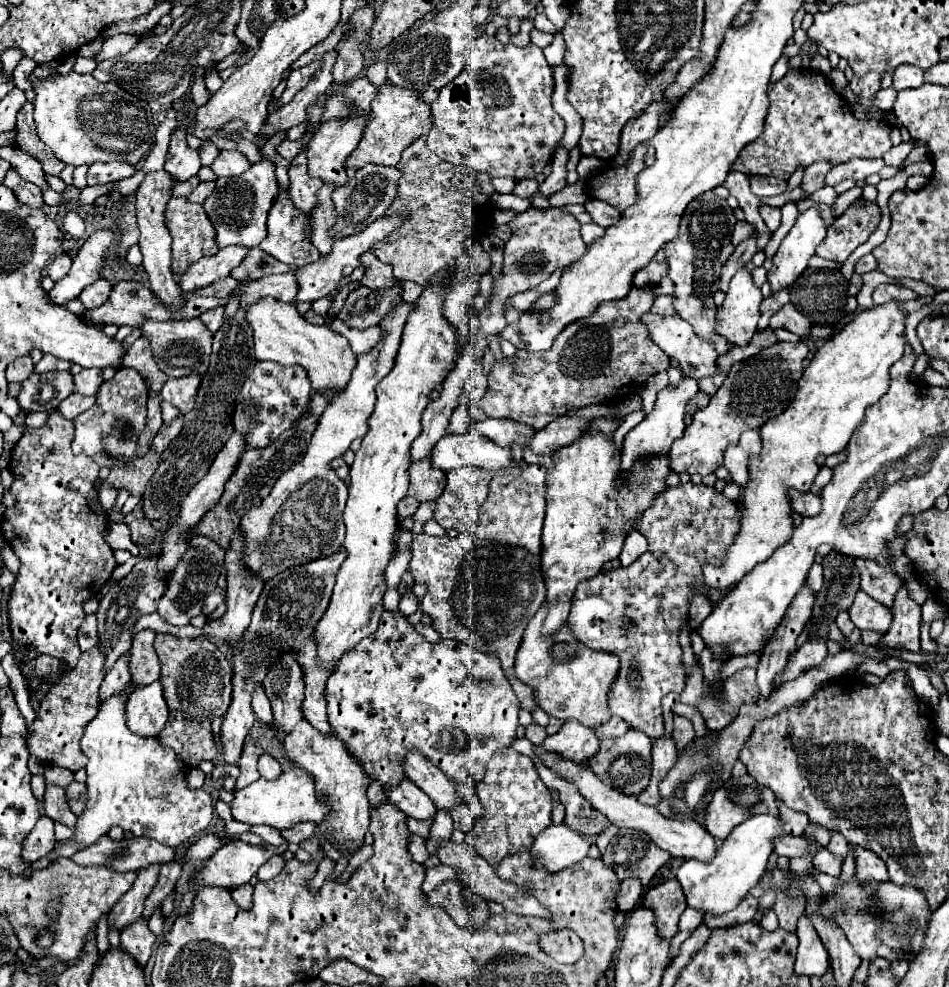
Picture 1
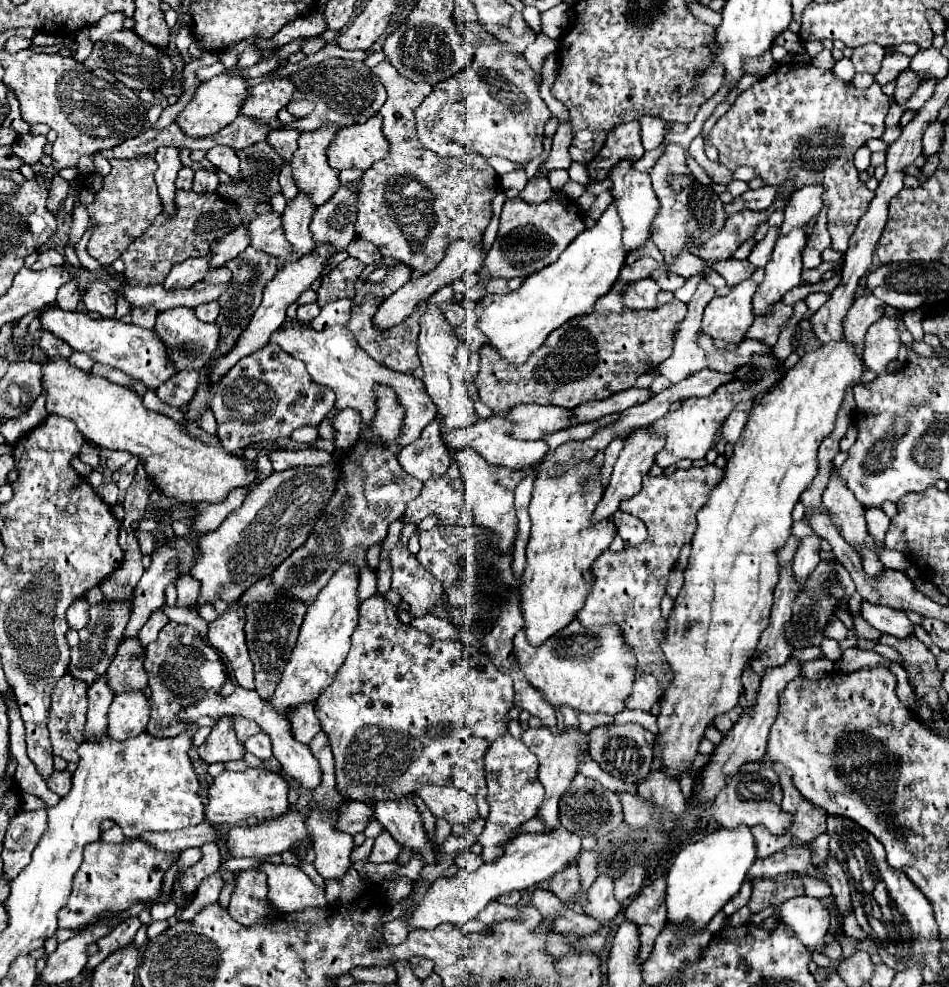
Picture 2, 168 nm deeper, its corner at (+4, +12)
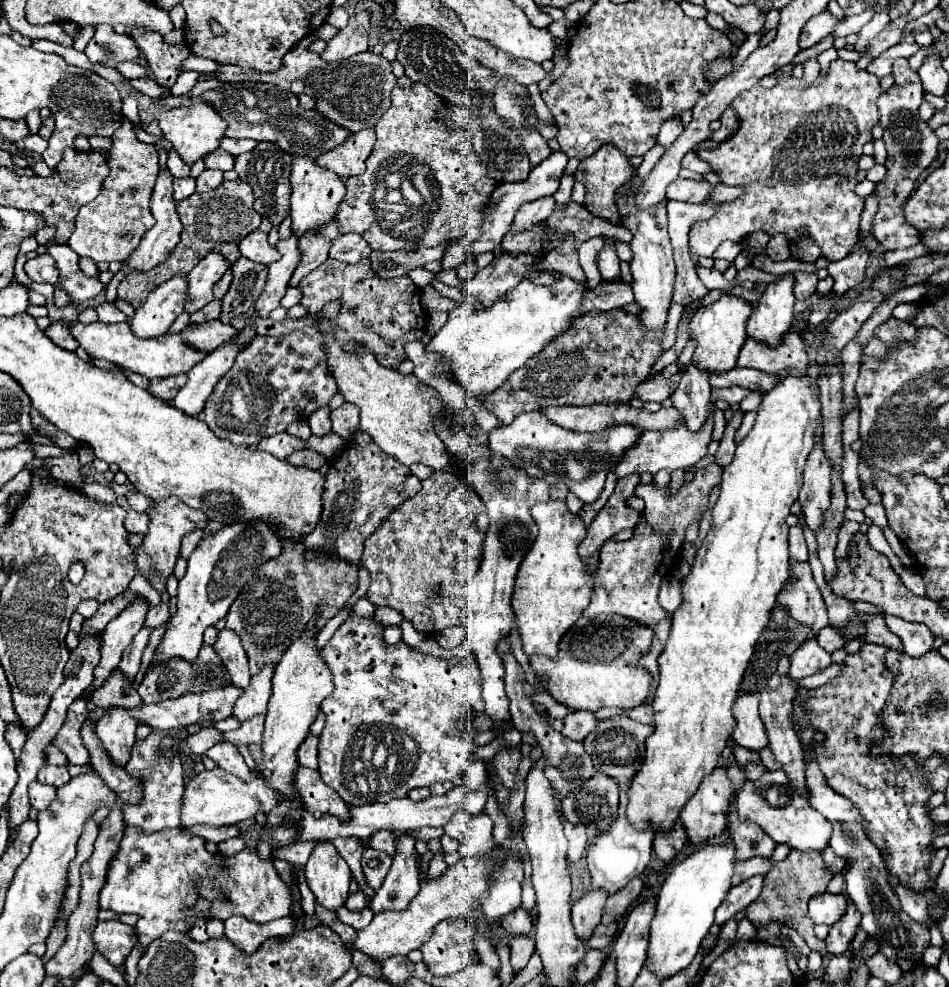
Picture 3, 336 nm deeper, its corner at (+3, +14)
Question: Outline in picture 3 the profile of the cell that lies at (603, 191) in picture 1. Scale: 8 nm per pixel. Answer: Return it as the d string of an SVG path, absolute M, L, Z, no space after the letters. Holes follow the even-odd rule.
M654 145L654 149L650 149L644 155L642 165L634 171L634 177L630 179L630 185L626 185L626 189L622 189L622 193L618 193L618 211L622 213L622 225L624 229L628 229L632 233L632 289L634 289L634 299L636 303L642 307L642 321L644 325L652 327L652 329L660 329L660 325L664 325L666 315L668 315L668 307L672 301L672 289L674 289L674 259L672 259L672 245L670 245L670 237L668 237L668 215L666 215L666 203L654 203L646 209L638 209L636 205L636 195L642 189L642 181L646 179L646 175L650 173L650 169L654 169L654 165L658 163L658 159L662 157L664 149L660 145Z

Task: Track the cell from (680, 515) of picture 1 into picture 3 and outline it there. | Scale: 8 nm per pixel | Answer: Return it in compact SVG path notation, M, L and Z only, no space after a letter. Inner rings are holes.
M710 463L708 467L698 469L694 473L692 481L682 481L678 493L670 493L668 487L656 487L654 483L638 485L634 495L638 495L640 499L646 501L646 509L644 509L642 519L634 527L634 537L624 543L610 539L600 549L600 569L596 575L596 587L594 587L592 601L590 601L588 609L584 611L584 615L592 617L592 615L600 615L600 613L618 613L618 615L630 617L630 619L638 621L640 625L646 625L648 629L654 631L652 647L646 655L642 655L644 667L652 673L650 695L646 697L644 705L652 703L652 697L654 697L654 691L658 685L656 659L666 645L666 637L668 637L670 625L672 625L670 613L666 613L658 603L660 583L662 583L664 573L668 573L668 569L676 561L676 555L684 543L686 529L692 523L700 523L700 519L704 517L704 513L708 509L708 501L710 501L710 491L714 489L714 485L720 483L720 473L722 473L722 467L716 463Z

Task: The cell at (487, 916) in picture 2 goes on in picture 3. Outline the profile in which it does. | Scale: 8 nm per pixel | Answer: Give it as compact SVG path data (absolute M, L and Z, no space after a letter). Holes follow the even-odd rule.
M518 907L514 913L508 913L504 919L502 919L502 929L508 933L508 935L528 935L532 931L534 923L532 923L532 917L528 911L524 911L522 907Z

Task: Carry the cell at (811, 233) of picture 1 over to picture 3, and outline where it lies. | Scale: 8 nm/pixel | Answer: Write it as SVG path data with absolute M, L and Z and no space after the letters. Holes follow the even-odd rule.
M782 273L778 281L768 283L762 297L754 303L754 311L748 319L748 337L776 345L780 337L790 331L792 311L794 311L794 275Z

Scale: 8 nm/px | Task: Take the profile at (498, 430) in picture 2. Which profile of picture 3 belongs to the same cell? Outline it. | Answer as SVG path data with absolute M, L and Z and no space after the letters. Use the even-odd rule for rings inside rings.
M540 411L522 413L510 425L500 425L488 433L488 449L510 459L518 467L526 469L534 477L546 477L552 483L566 483L566 487L580 497L584 503L594 503L604 489L606 473L612 463L616 463L626 449L630 449L640 439L640 433L632 425L618 425L598 433L574 433L556 423L548 421ZM566 463L578 463L578 481L572 481L566 471Z

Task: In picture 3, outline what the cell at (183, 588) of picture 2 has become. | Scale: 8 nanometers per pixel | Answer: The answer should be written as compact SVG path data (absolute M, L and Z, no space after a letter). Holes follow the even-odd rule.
M164 601L164 603L156 605L156 607L150 607L148 617L146 617L146 625L158 627L158 625L162 625L168 619L170 619L170 605Z

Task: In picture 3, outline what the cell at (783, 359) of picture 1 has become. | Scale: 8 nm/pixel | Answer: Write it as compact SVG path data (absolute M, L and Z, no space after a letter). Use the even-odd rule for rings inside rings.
M712 405L708 409L708 417L706 417L706 425L702 425L702 429L698 429L698 433L690 431L684 423L680 423L674 429L668 431L644 431L638 445L630 447L626 451L626 455L620 459L618 467L616 467L616 475L618 479L630 475L630 473L658 473L660 469L688 469L692 467L698 459L702 459L706 455L706 447L712 439Z

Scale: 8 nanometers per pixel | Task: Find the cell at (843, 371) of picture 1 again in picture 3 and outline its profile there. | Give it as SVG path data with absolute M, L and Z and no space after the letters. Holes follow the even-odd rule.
M808 375L784 377L772 391L762 395L752 431L738 443L732 463L722 471L720 495L712 509L712 527L696 551L690 575L682 581L682 603L672 613L670 635L658 657L660 683L652 703L656 727L646 739L644 765L632 779L626 811L630 823L640 829L644 829L650 821L654 829L670 829L688 797L696 793L702 777L718 767L720 753L728 745L734 729L732 707L738 697L744 671L762 629L768 625L770 611L776 605L776 595L790 577L786 517L802 489L802 473L808 455L816 445L820 413L822 407L812 379Z

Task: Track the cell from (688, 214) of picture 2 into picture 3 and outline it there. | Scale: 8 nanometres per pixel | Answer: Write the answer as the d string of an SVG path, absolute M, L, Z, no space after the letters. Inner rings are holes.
M680 117L668 119L668 121L660 127L660 133L658 133L658 145L662 145L664 149L668 149L668 147L676 141L676 137L680 135L682 129L684 129L684 127L682 127L682 123L680 123Z

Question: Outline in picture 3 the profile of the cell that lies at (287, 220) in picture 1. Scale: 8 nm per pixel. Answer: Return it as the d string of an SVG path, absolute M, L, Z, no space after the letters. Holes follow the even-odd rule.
M260 229L248 233L248 237L244 237L238 247L244 257L248 257L250 261L262 263L262 265L270 265L270 263L278 261L278 257L280 257L278 249L268 243L268 233L264 233Z

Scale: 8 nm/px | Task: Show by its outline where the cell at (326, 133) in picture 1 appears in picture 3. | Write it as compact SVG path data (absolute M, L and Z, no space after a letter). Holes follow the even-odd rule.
M294 157L292 159L292 173L290 173L290 185L292 185L292 199L290 199L290 217L292 217L292 231L296 235L304 235L308 229L316 229L318 225L324 225L336 215L338 203L346 195L346 187L340 181L340 177L328 169L322 169L316 165L316 159L310 161L308 157Z

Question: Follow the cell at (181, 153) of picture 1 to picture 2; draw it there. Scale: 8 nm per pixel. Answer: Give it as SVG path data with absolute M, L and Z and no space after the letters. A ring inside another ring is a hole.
M161 147L155 153L155 161L159 165L155 173L159 199L163 205L163 215L173 217L175 215L175 179L177 171L183 167L179 161L179 151L175 147Z

